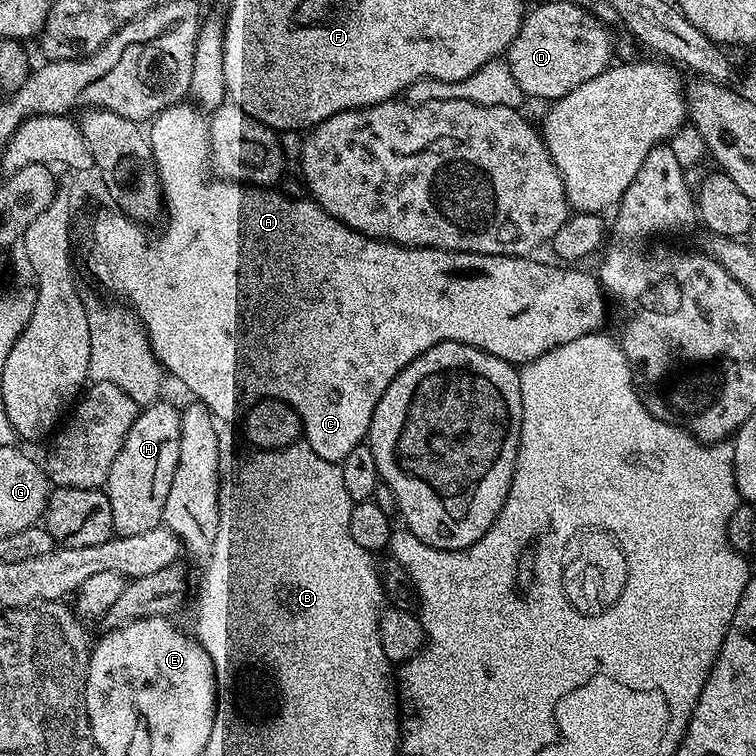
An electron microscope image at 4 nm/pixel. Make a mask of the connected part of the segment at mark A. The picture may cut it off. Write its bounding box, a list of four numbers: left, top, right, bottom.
[88,102,609,431]

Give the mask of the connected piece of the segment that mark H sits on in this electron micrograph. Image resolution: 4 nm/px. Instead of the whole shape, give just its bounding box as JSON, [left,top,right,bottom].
[106,398,180,536]

